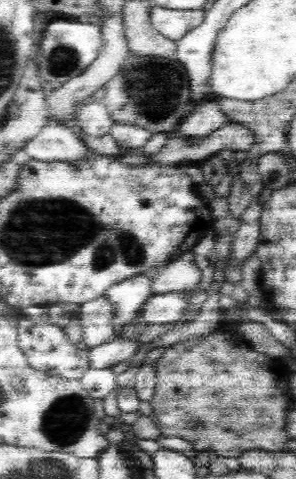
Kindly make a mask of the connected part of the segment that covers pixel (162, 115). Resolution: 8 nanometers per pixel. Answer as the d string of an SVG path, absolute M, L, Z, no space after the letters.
M128 53L128 57L126 57L126 59L124 59L124 65L122 65L122 67L120 67L120 69L118 70L118 73L115 73L109 80L108 83L106 83L106 85L103 86L104 87L104 95L103 95L103 99L101 100L103 105L106 107L106 110L108 110L108 114L110 114L110 117L112 118L112 120L114 120L114 123L124 123L124 124L130 124L130 125L138 125L138 127L142 127L144 128L144 130L148 130L148 132L152 132L154 133L160 133L160 132L165 132L165 133L173 133L176 129L177 126L180 124L180 121L182 121L182 117L187 118L200 104L204 103L204 101L208 101L208 97L211 98L210 96L207 96L207 98L205 99L196 99L194 100L192 98L192 89L190 88L190 78L188 75L188 72L186 71L186 68L184 67L184 64L175 56L173 57L148 57L147 55L144 55L144 57L140 57L139 55L132 55L131 53Z

